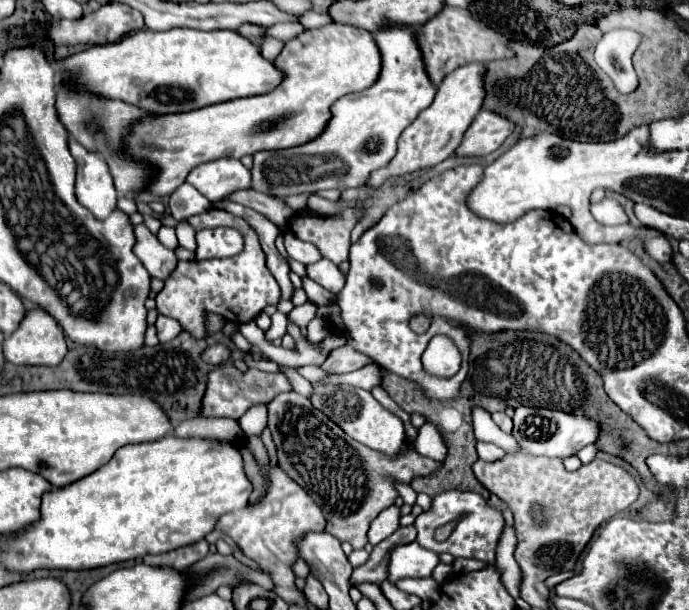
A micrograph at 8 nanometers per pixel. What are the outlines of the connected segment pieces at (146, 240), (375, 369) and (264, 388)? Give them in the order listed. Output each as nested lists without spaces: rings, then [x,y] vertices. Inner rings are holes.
[[[144,224],[136,226],[134,234],[136,234],[134,254],[142,260],[142,264],[152,277],[164,281],[178,264],[174,250],[164,248],[164,244],[160,244],[160,240]]]
[[[368,364],[362,370],[356,370],[350,374],[340,374],[340,376],[330,376],[322,382],[334,382],[334,384],[340,382],[340,384],[352,384],[352,386],[358,386],[364,390],[372,390],[374,386],[382,384],[382,372],[384,370],[378,364]]]
[[[226,364],[226,366],[214,368],[208,376],[208,388],[206,388],[206,394],[204,394],[204,400],[202,400],[202,416],[204,418],[218,416],[218,418],[238,420],[250,406],[268,404],[276,394],[290,392],[290,390],[292,390],[290,382],[280,372],[268,374],[268,372],[254,370],[254,368],[240,372],[238,368],[234,368],[234,364]]]

